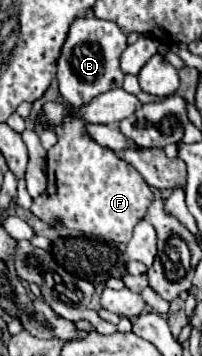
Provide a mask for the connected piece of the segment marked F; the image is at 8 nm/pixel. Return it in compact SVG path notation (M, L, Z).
M69 115L48 129L57 135L57 143L47 153L47 189L33 201L35 217L47 223L61 217L65 227L79 229L87 238L112 245L129 243L135 225L153 203L151 187L133 165L89 137L83 119Z

